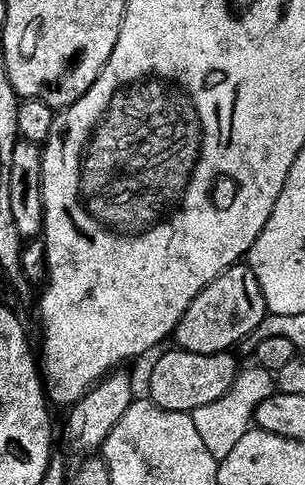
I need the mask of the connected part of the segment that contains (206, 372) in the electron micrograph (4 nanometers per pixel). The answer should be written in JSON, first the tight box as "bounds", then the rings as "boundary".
{"bounds":[145,348,237,414],"boundary":[[[170,348],[152,363],[151,374],[147,377],[145,393],[157,407],[191,414],[195,408],[212,403],[229,391],[237,372],[234,352],[198,353]]]}

